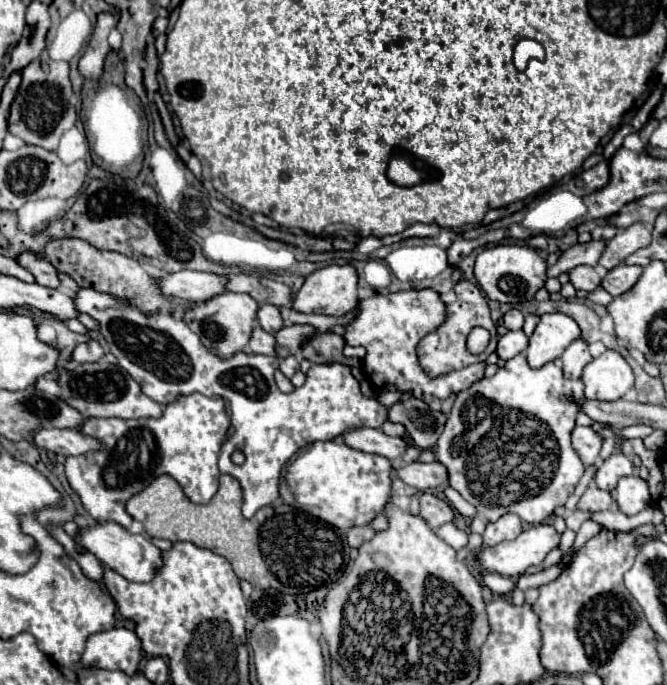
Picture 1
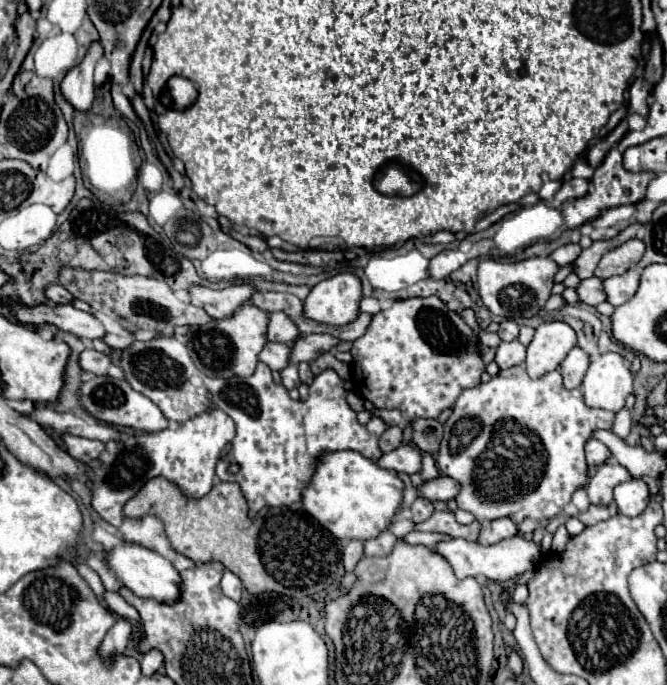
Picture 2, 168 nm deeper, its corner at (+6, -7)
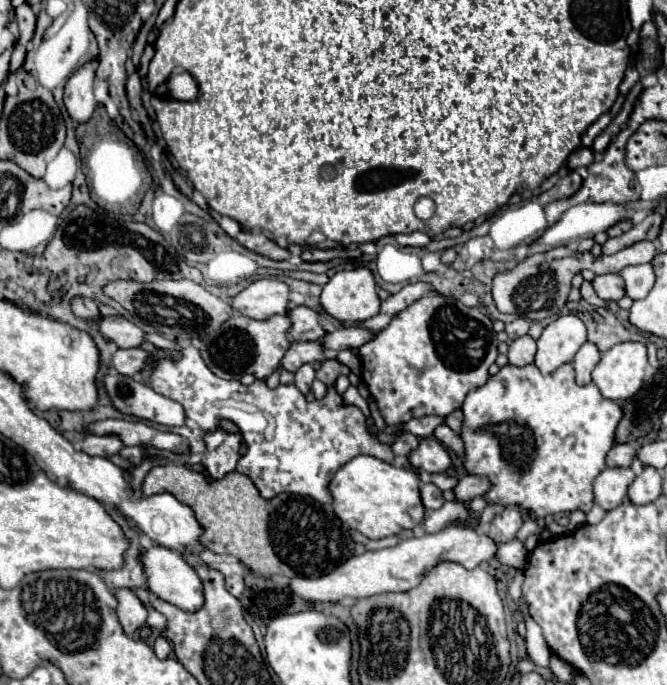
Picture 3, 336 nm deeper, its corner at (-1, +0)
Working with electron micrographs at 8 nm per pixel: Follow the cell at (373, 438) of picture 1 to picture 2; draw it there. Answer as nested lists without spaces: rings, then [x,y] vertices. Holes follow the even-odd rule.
[[[401,445],[399,449],[383,455],[377,461],[377,465],[383,467],[383,469],[401,471],[401,473],[407,473],[407,475],[421,473],[421,451],[415,445]]]

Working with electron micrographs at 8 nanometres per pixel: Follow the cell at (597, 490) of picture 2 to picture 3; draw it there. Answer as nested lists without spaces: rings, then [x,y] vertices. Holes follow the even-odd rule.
[[[606,468],[594,480],[594,502],[604,510],[616,508],[626,496],[628,484],[636,478],[632,468]]]

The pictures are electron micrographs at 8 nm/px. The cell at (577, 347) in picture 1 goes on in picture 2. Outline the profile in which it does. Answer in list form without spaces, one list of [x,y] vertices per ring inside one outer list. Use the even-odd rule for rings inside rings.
[[[573,347],[565,357],[565,361],[561,363],[563,385],[567,389],[577,389],[585,377],[587,367],[589,367],[589,355],[581,347]]]

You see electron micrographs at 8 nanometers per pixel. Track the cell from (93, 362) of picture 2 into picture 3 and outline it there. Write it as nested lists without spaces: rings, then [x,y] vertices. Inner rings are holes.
[[[118,348],[112,354],[112,366],[124,376],[132,376],[134,372],[142,370],[146,366],[146,360],[148,360],[148,352],[140,348]]]

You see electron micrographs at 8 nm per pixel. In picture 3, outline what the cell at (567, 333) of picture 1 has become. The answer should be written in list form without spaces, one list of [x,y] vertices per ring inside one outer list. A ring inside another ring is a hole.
[[[560,316],[550,322],[538,338],[536,366],[542,374],[572,362],[576,350],[586,342],[586,326],[578,316]]]

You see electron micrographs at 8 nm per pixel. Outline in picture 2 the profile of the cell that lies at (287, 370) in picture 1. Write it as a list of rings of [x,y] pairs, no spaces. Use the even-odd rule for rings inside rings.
[[[289,365],[281,371],[281,377],[283,377],[283,387],[287,389],[295,389],[301,385],[301,379],[299,379],[299,373],[297,373],[297,367],[295,365]]]

